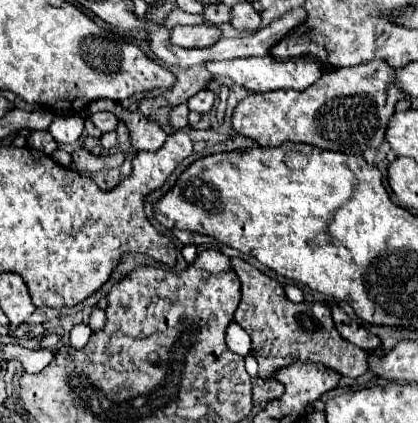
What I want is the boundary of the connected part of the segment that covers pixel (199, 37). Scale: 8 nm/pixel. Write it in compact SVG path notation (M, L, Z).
M215 24L201 26L173 26L169 42L181 48L205 48L219 40L221 32Z

